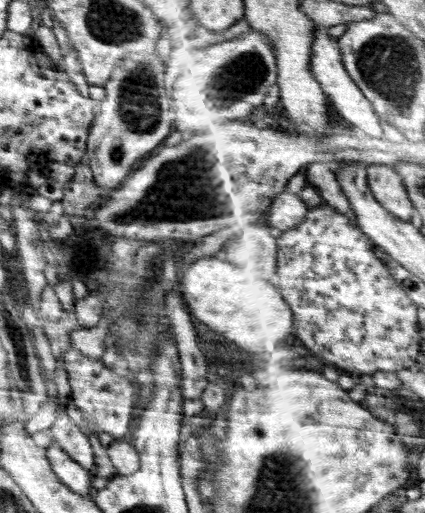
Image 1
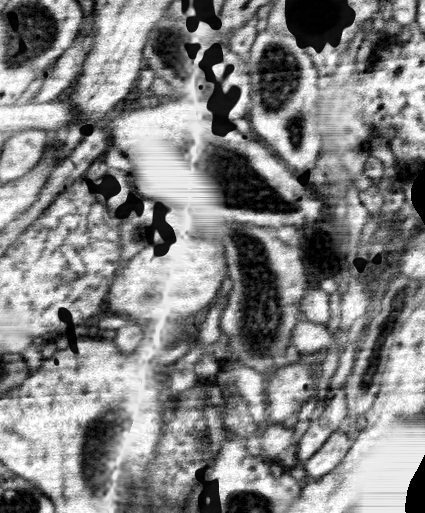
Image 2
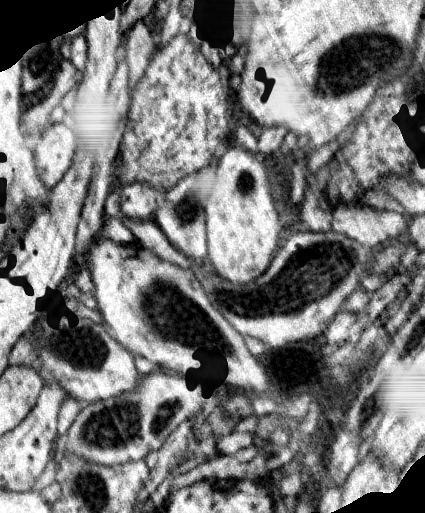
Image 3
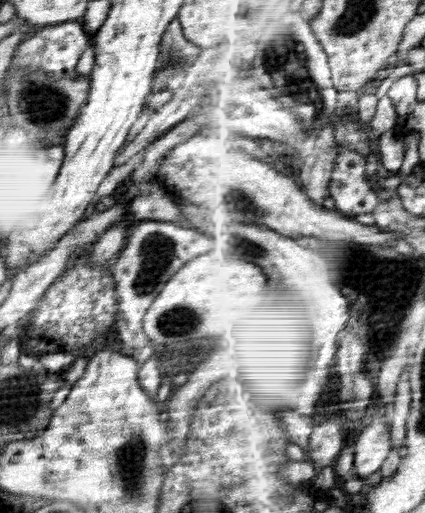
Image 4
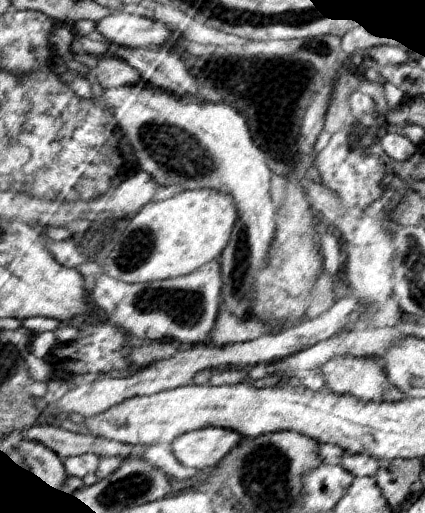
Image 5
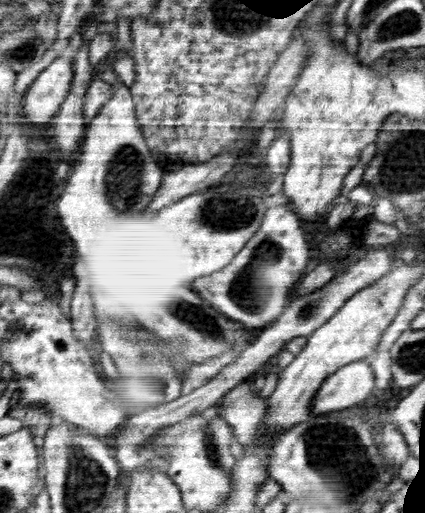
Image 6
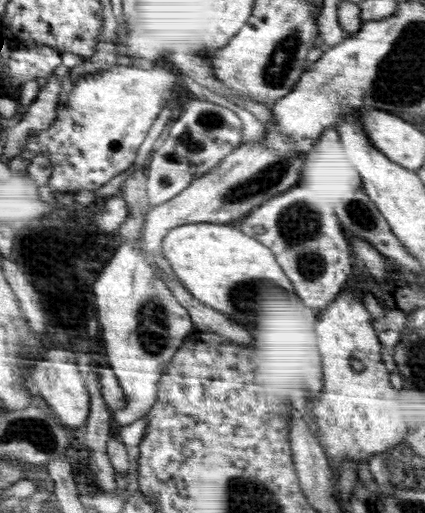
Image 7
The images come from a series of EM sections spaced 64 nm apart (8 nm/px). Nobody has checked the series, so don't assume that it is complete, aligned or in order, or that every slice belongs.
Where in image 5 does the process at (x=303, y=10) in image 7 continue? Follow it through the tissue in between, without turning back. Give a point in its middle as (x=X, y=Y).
(x=360, y=379)

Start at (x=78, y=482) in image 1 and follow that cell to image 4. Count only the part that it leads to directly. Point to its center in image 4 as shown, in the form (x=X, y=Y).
(x=369, y=451)

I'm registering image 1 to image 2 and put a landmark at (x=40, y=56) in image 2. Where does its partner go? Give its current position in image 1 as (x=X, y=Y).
(x=374, y=89)

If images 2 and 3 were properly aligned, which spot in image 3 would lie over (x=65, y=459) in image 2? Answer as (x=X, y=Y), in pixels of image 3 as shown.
(x=338, y=24)

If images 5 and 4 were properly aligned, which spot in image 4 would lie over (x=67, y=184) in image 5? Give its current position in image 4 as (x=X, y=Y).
(x=210, y=412)

